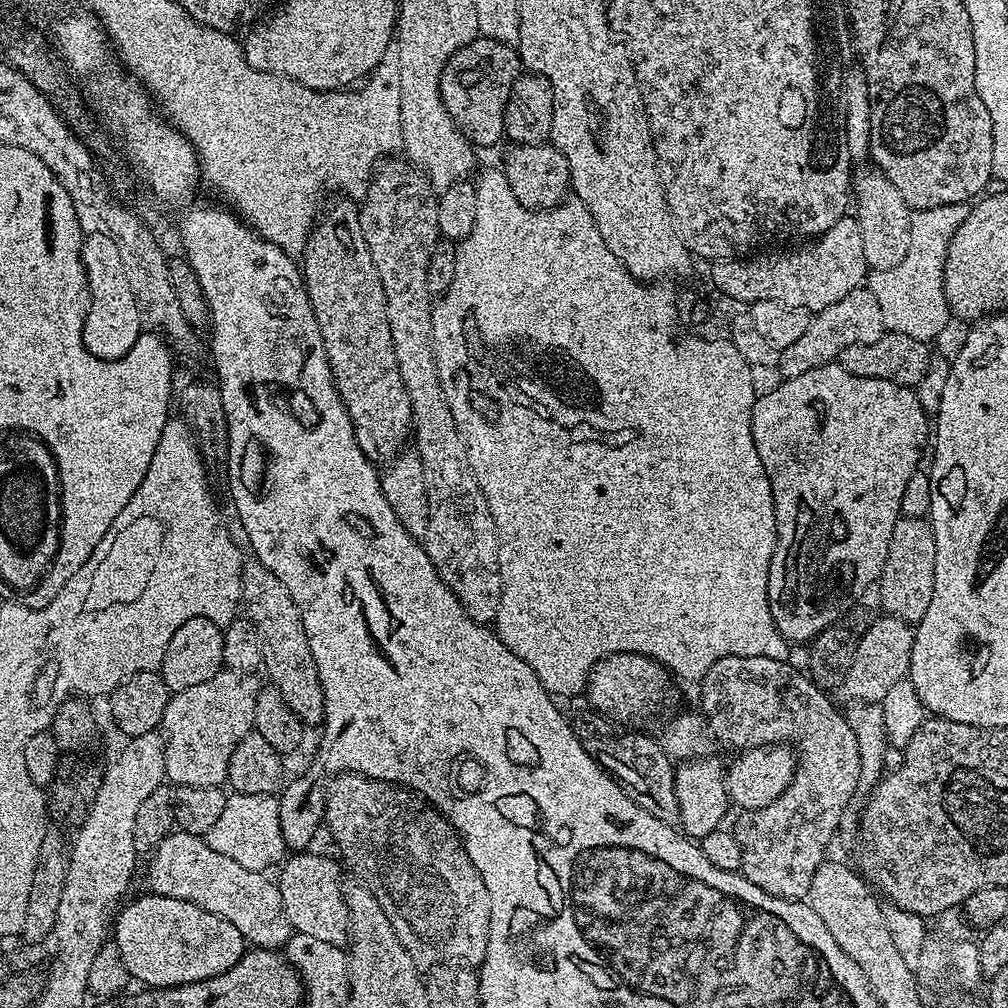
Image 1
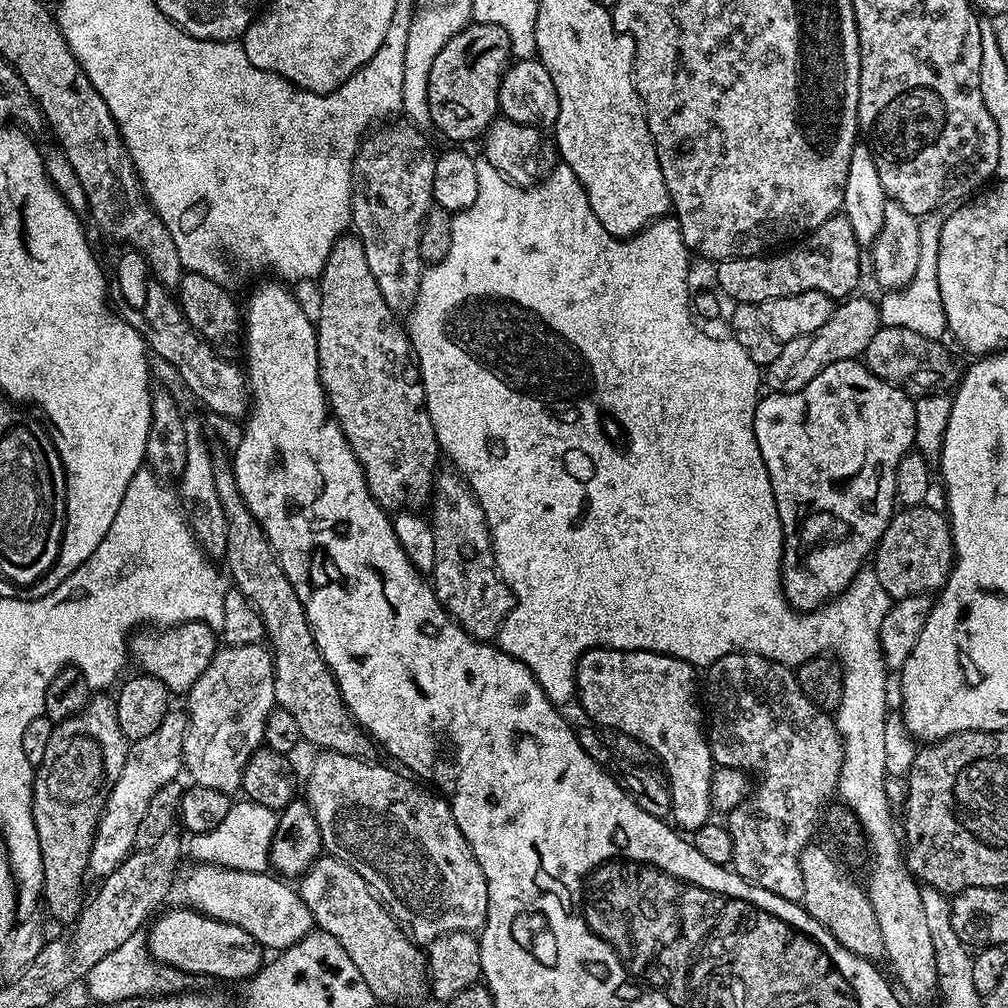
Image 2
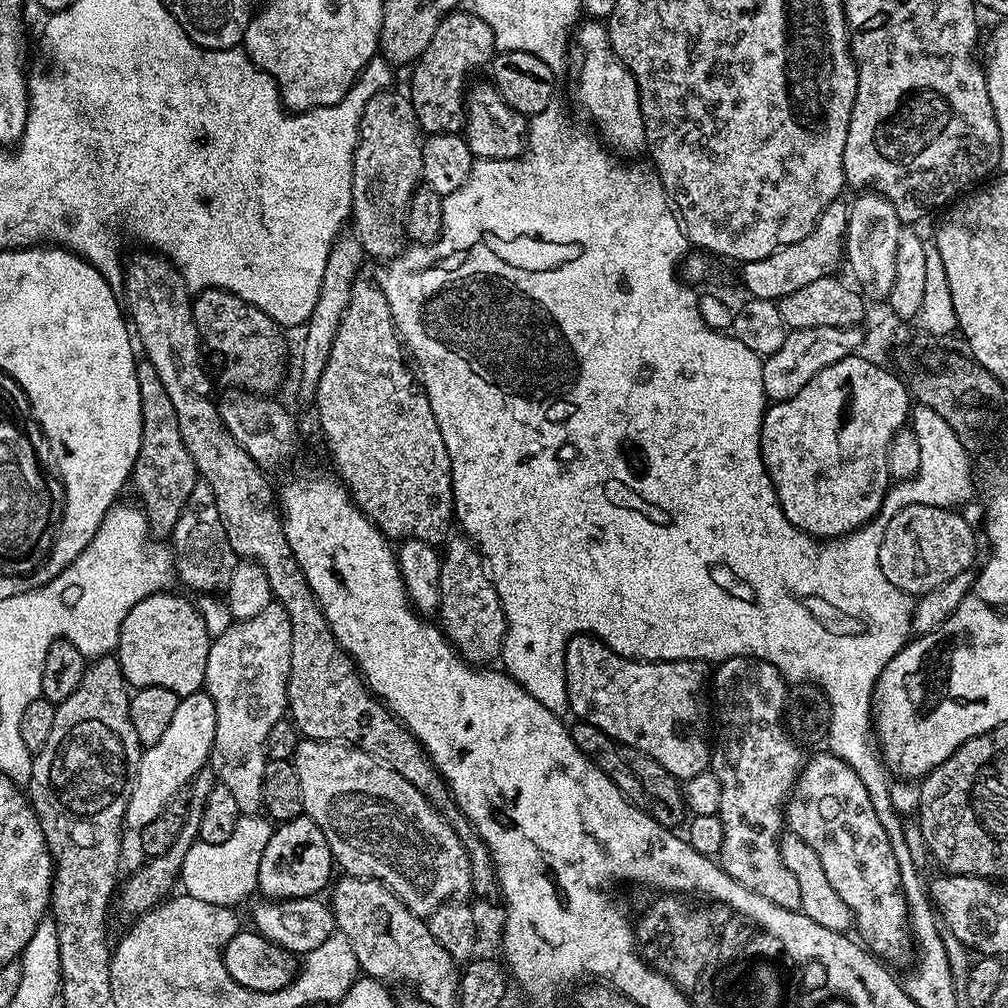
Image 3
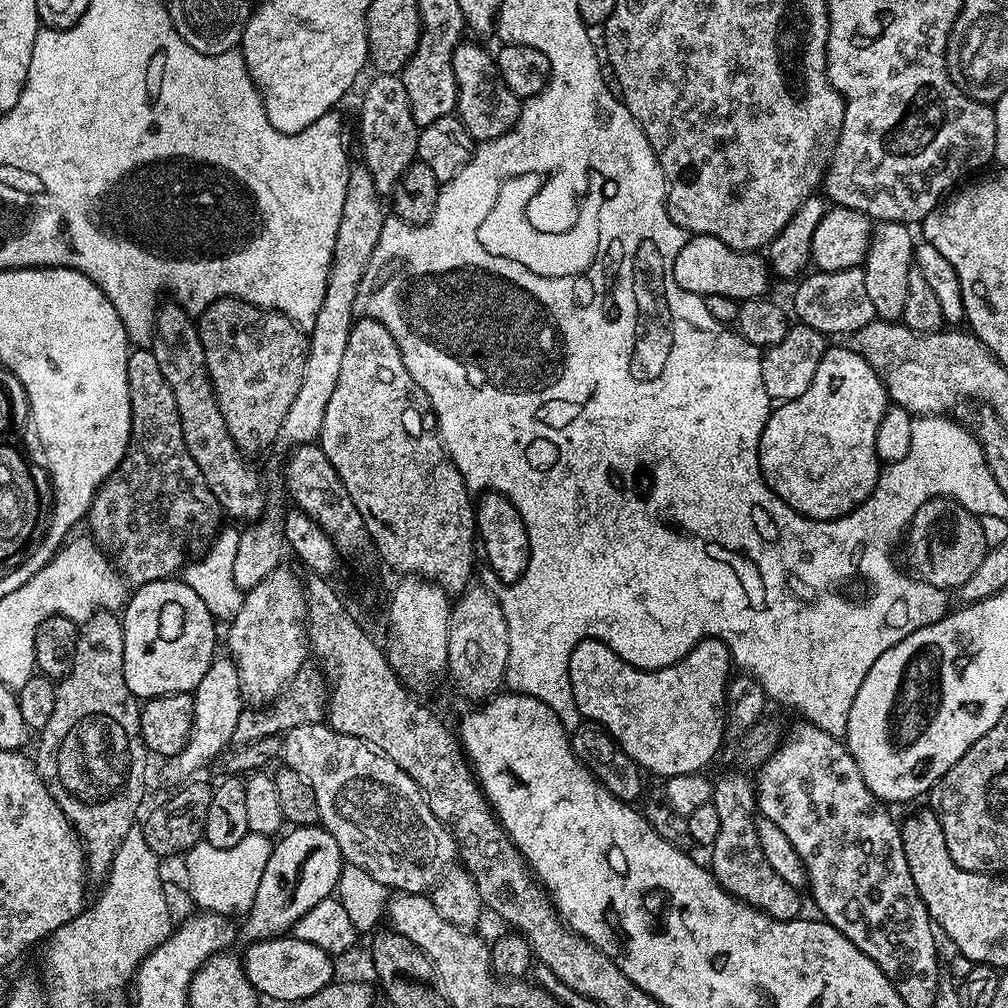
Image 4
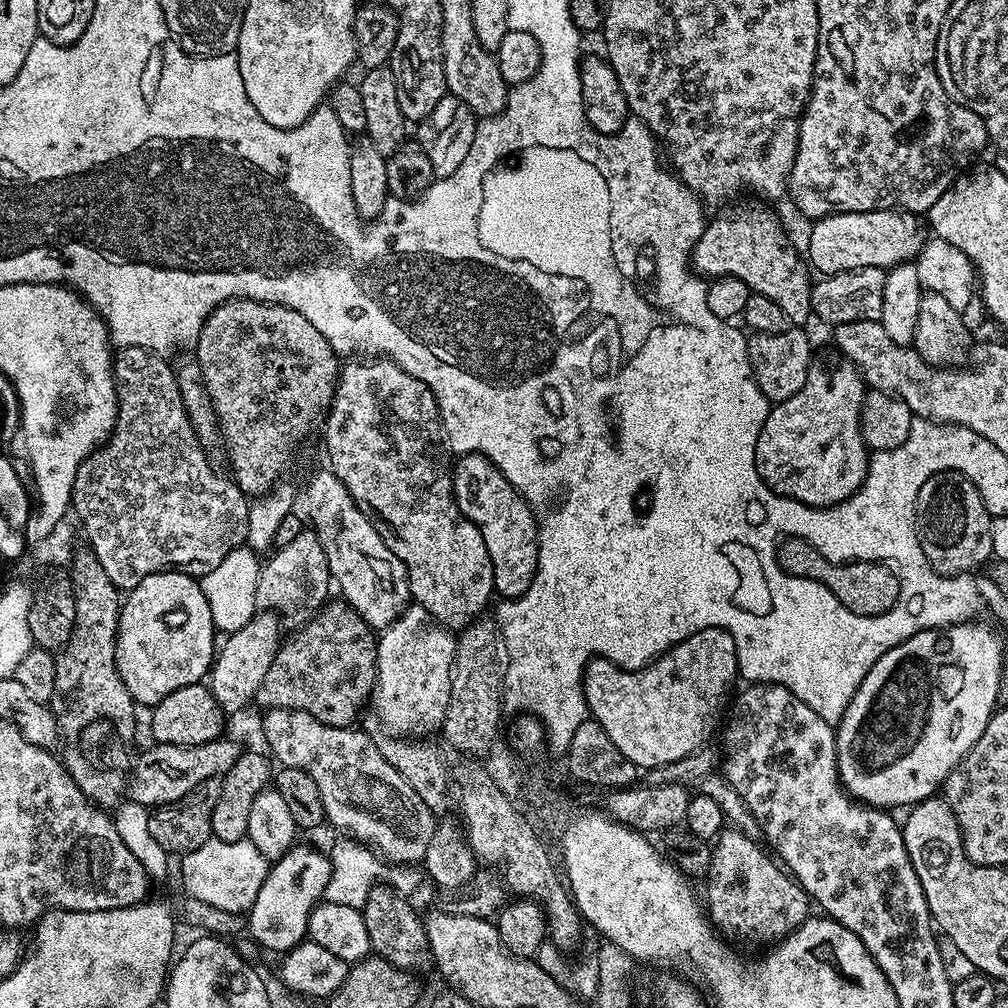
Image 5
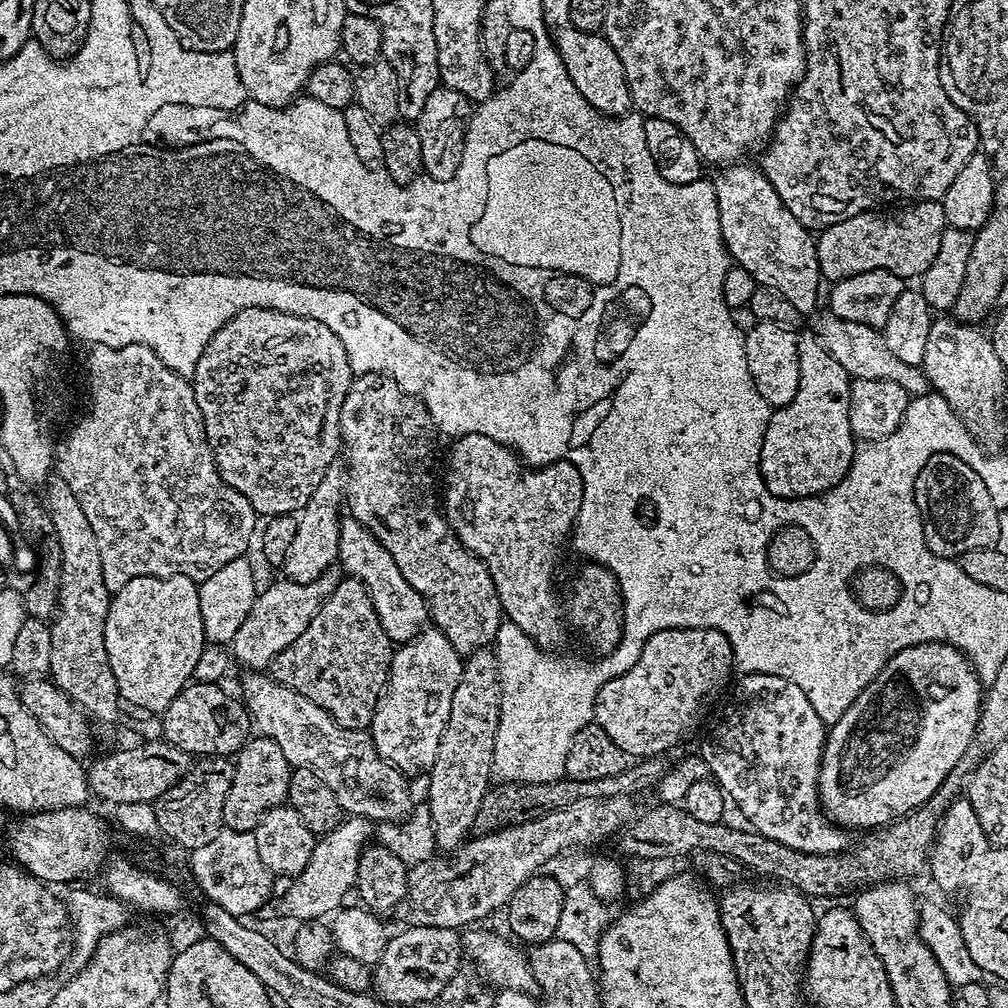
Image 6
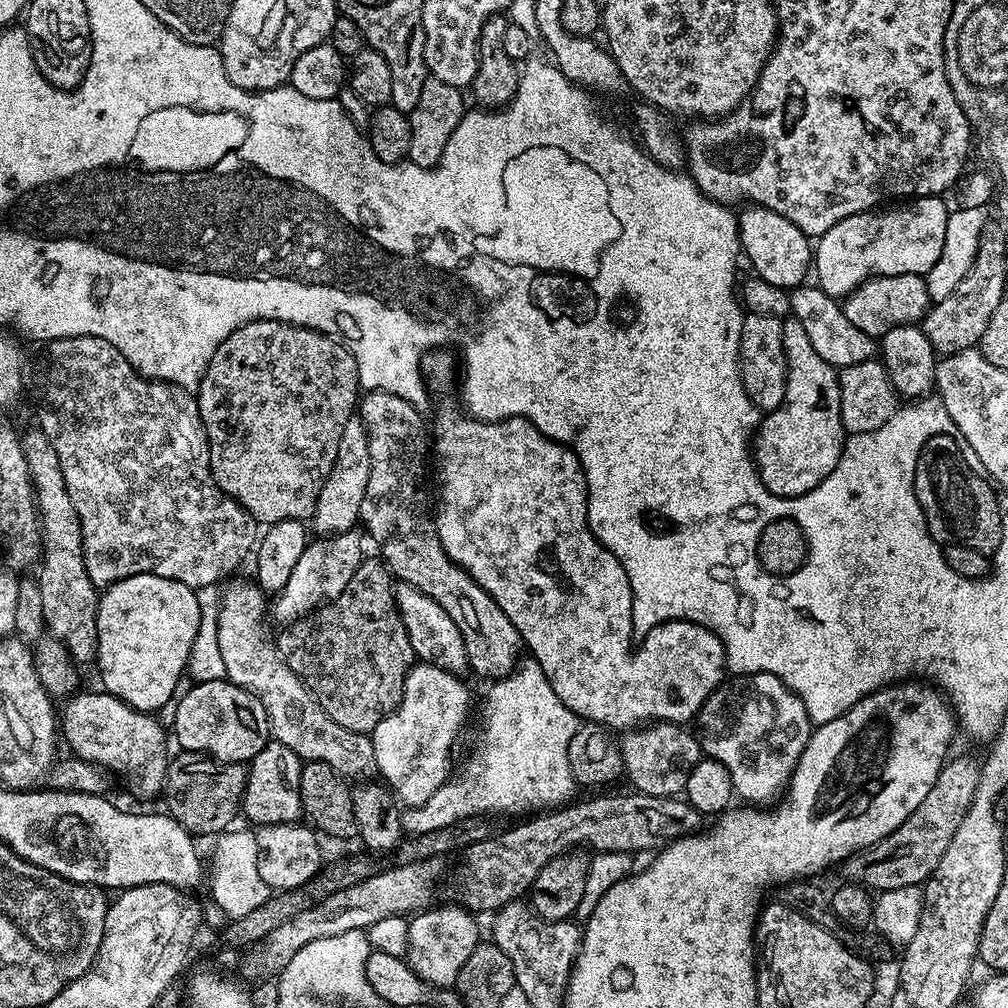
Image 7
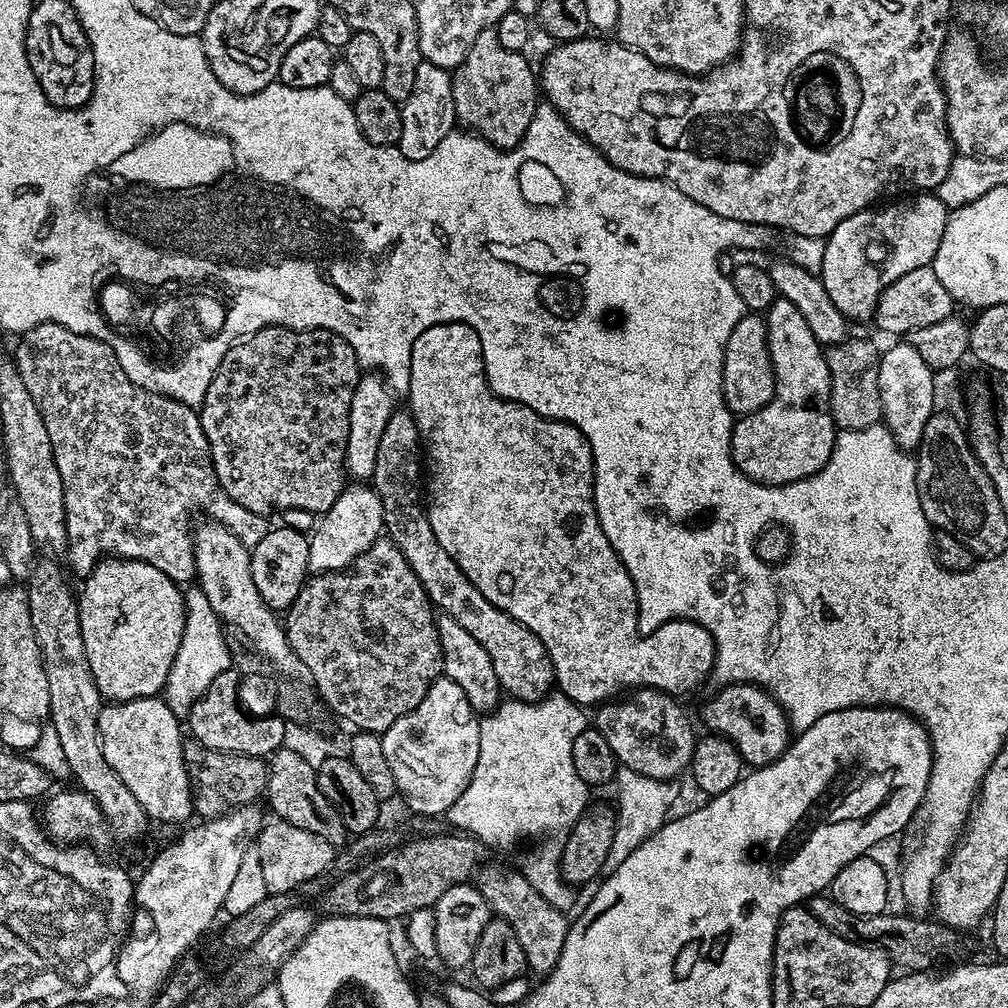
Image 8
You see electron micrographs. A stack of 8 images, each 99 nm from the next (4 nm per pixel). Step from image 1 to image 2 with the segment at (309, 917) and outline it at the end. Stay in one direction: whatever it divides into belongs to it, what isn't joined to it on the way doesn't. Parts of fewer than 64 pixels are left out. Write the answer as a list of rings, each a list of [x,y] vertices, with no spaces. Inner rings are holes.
[[[321,855],[298,880],[302,902],[312,915],[313,925],[330,934],[350,954],[354,966],[362,970],[366,986],[380,1000],[416,1000],[426,992],[426,956],[421,945],[397,924],[371,888],[346,862],[336,856]]]

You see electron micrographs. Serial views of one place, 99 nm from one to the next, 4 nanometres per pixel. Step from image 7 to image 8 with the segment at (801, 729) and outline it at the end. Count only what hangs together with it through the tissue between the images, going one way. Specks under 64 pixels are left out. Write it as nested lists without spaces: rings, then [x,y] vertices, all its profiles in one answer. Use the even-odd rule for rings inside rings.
[[[725,684],[721,687],[714,696],[710,697],[708,701],[704,704],[704,724],[709,733],[726,738],[734,747],[738,750],[738,754],[744,759],[745,765],[751,766],[752,768],[760,768],[763,764],[769,764],[774,762],[780,757],[785,750],[788,749],[790,743],[790,725],[788,722],[788,716],[784,712],[784,708],[779,704],[779,702],[774,699],[764,688],[759,688],[757,684]]]

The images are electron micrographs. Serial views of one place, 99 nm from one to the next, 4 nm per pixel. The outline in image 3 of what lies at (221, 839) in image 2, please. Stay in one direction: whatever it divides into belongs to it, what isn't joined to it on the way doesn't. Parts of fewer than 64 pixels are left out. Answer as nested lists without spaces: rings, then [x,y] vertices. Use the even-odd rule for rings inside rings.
[[[244,814],[241,815],[238,826],[234,826],[234,834],[230,834],[226,842],[197,842],[190,846],[190,850],[186,850],[186,858],[182,858],[179,883],[182,888],[184,884],[183,891],[194,898],[202,898],[202,902],[218,906],[240,906],[252,891],[257,891],[262,850],[266,850],[266,842],[270,842],[273,831],[271,819],[260,814]]]

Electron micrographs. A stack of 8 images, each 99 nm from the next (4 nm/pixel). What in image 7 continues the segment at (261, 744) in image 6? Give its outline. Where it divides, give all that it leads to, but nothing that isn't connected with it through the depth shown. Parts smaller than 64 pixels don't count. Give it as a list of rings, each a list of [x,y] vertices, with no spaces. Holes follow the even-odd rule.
[[[275,738],[247,765],[248,777],[244,787],[242,816],[253,820],[253,825],[294,824],[301,819],[304,807],[300,797],[300,770],[302,761],[290,746],[279,744]]]

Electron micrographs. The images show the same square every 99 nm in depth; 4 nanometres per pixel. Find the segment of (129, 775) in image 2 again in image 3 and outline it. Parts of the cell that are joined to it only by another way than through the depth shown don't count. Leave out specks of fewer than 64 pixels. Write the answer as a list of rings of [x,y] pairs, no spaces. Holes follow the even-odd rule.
[[[201,690],[180,697],[178,710],[166,728],[166,734],[158,742],[147,745],[140,753],[140,765],[132,779],[132,793],[126,806],[124,828],[139,830],[145,828],[170,801],[185,791],[184,788],[209,763],[212,743],[216,733],[216,707],[207,691]]]

